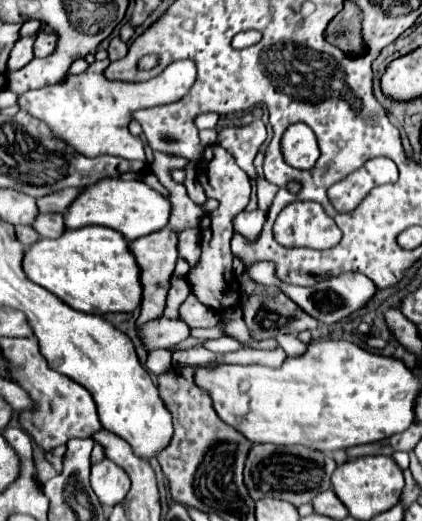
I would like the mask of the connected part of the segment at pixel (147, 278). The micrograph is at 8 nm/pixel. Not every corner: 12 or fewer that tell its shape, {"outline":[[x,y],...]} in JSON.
{"outline":[[170,227],[130,241],[144,289],[136,325],[160,319],[178,259]]}

